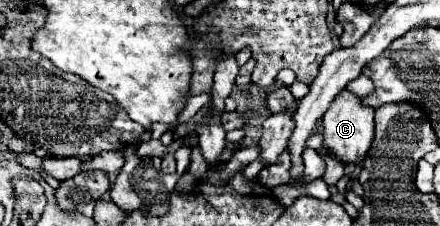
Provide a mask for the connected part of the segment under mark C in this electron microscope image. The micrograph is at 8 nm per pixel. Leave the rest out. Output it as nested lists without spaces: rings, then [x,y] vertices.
[[[340,91],[322,117],[324,123],[324,151],[334,155],[340,163],[360,165],[374,141],[374,109],[360,105],[360,99],[350,91]]]

